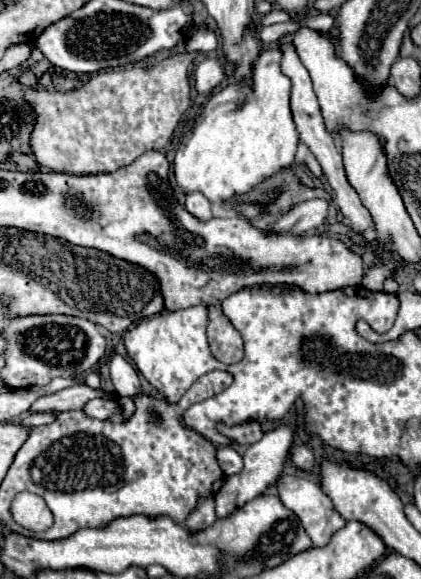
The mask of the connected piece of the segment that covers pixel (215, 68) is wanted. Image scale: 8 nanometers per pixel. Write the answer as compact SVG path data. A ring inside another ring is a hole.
M205 59L199 63L195 71L195 89L197 93L211 93L213 87L217 87L225 77L223 61L219 59Z

